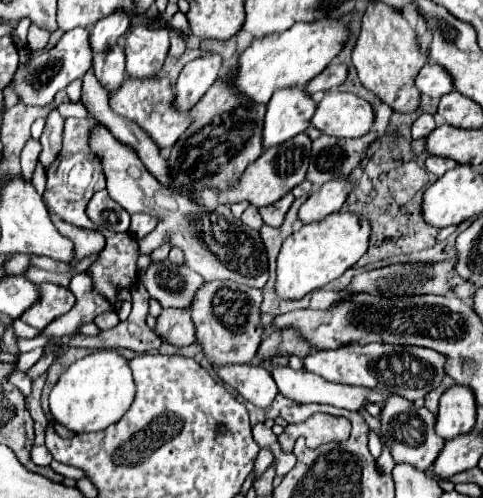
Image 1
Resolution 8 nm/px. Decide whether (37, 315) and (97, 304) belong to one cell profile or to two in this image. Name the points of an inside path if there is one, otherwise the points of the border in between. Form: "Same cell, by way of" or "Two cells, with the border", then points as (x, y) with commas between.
Two cells, with the border (43, 331), (48, 324), (51, 324), (56, 318), (67, 314), (74, 307), (75, 296), (70, 289)

